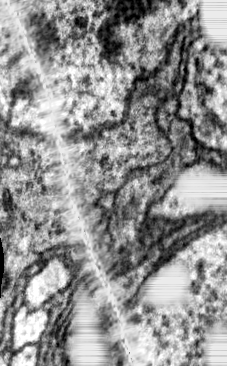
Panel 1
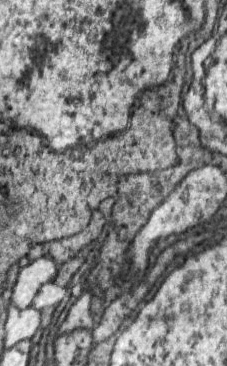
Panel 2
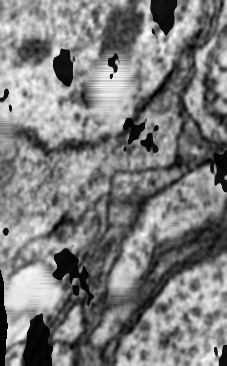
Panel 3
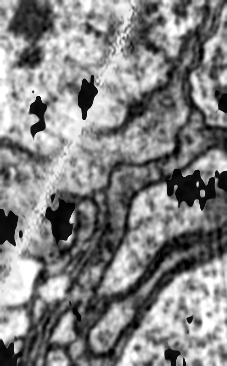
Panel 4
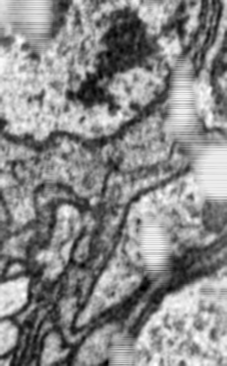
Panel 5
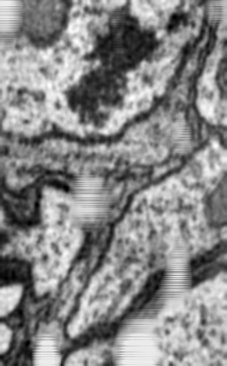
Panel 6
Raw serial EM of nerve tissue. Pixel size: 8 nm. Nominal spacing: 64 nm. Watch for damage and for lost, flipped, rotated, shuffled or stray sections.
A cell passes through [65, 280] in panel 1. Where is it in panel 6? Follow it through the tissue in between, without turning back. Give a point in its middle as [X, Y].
[0, 303]

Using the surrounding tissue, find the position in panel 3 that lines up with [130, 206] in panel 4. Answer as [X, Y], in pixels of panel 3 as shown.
[126, 214]

